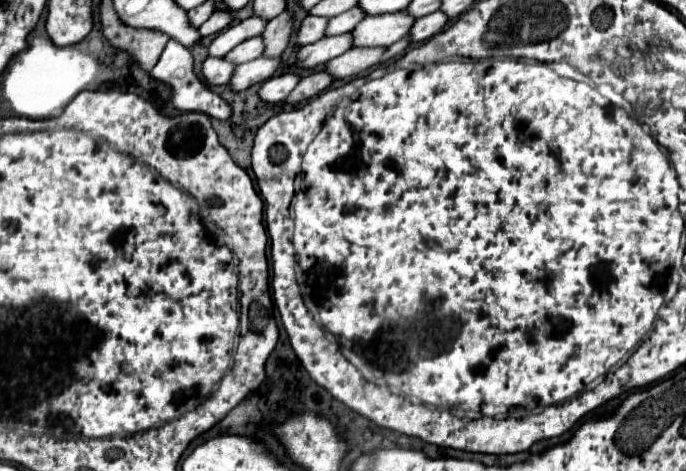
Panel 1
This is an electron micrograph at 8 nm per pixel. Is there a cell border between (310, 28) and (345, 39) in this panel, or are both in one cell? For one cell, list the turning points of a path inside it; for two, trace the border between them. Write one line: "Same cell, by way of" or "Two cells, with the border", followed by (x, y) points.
Two cells, with the border (298, 47), (303, 47), (307, 44), (314, 44), (315, 42), (318, 42), (319, 40), (321, 40), (321, 38), (324, 37)

